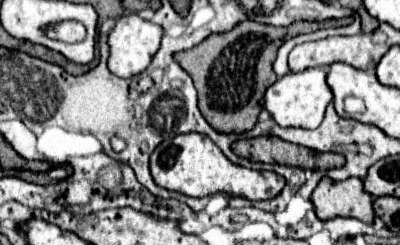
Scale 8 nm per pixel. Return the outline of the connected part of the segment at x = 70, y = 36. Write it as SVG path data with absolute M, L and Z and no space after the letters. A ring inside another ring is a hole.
M60 21L60 25L52 25L52 29L48 29L48 37L56 37L66 43L82 41L84 35L86 35L86 29L78 21Z

